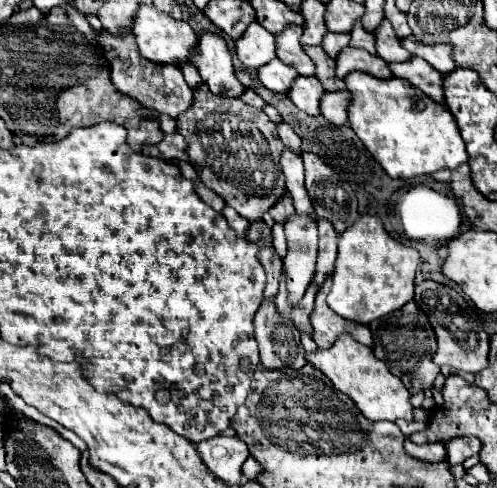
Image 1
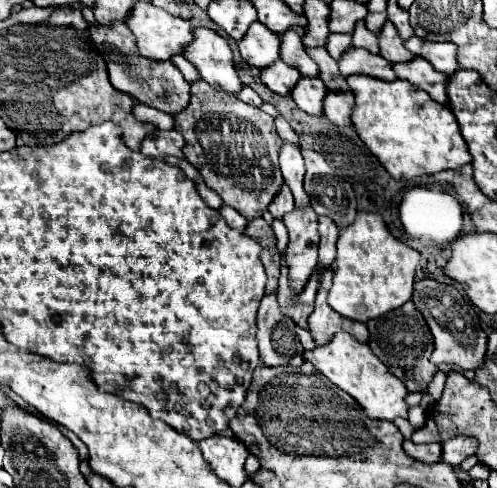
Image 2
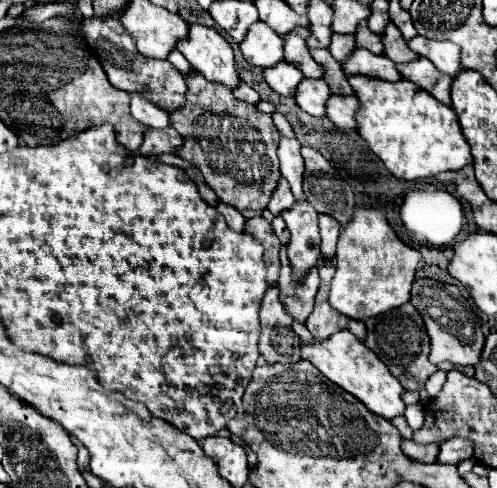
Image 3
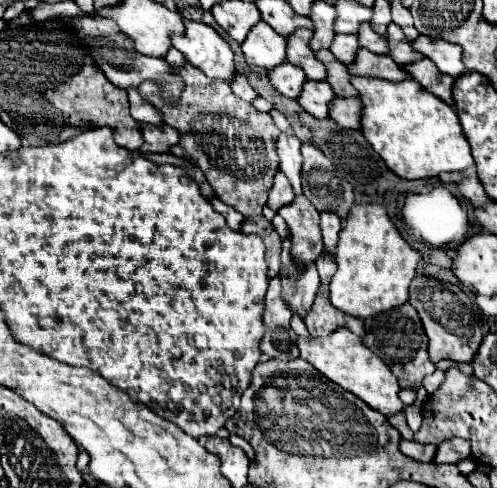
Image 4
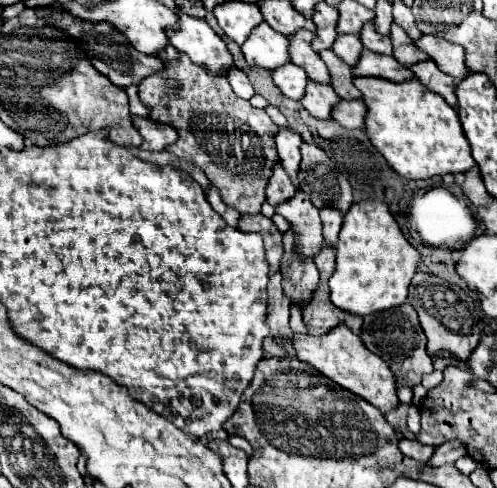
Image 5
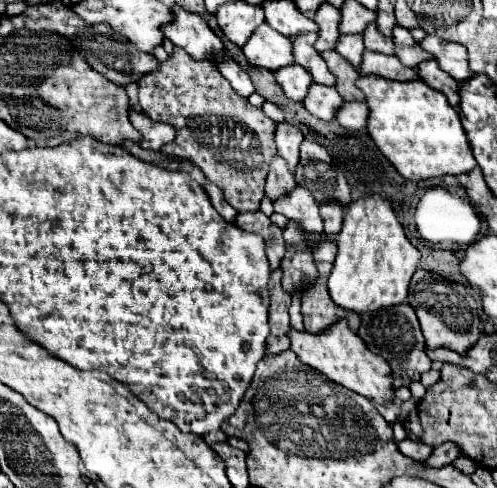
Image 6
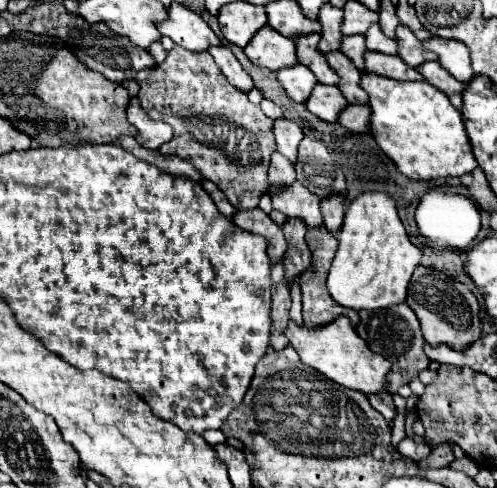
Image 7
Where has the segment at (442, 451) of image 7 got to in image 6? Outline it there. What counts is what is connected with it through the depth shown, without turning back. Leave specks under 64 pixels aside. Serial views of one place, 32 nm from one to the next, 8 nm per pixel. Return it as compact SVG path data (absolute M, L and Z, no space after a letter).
M446 442L446 444L440 444L432 450L432 456L424 462L426 466L432 466L432 468L440 468L440 466L446 466L446 464L452 464L456 458L458 458L458 444L454 442Z

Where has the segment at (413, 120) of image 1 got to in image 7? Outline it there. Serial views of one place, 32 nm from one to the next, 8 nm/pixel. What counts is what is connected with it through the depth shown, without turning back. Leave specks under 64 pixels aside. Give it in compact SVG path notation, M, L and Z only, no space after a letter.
M362 74L360 86L370 96L370 130L402 174L412 180L436 180L470 174L478 164L464 128L460 110L452 108L448 96L428 82L396 82L392 78Z

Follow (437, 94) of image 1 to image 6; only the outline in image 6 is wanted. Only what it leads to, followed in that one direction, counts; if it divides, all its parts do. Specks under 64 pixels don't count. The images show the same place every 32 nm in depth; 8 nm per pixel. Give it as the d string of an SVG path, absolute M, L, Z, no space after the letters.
M436 60L422 62L422 64L418 64L414 70L420 74L420 78L422 78L428 86L432 86L432 88L438 90L438 92L442 92L454 108L460 106L460 94L458 94L458 92L460 92L460 84L458 84L452 76L448 76L448 72L444 72L444 70L436 64Z

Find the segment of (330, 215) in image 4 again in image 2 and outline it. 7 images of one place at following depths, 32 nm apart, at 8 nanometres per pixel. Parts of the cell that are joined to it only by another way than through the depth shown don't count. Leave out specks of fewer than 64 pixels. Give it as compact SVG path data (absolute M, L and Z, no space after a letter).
M326 216L318 218L318 230L320 230L320 256L318 256L318 272L320 272L322 268L330 268L336 258L336 240L340 230Z

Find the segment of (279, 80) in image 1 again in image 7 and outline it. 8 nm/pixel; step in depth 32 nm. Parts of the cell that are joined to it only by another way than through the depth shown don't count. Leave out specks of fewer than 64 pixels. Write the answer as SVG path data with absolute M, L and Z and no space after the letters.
M296 64L292 68L282 68L280 72L276 72L276 76L282 82L286 94L300 104L308 100L308 96L312 94L312 88L318 82L316 76L312 76L312 72L308 72L308 68L304 68L302 64Z

